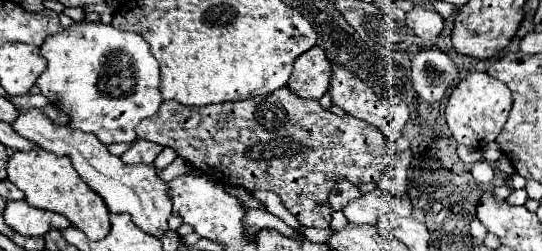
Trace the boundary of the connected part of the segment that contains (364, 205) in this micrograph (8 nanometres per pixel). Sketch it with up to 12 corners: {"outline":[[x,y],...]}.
{"outline":[[373,190],[343,208],[357,226],[375,226],[387,212],[411,216],[409,196]]}

